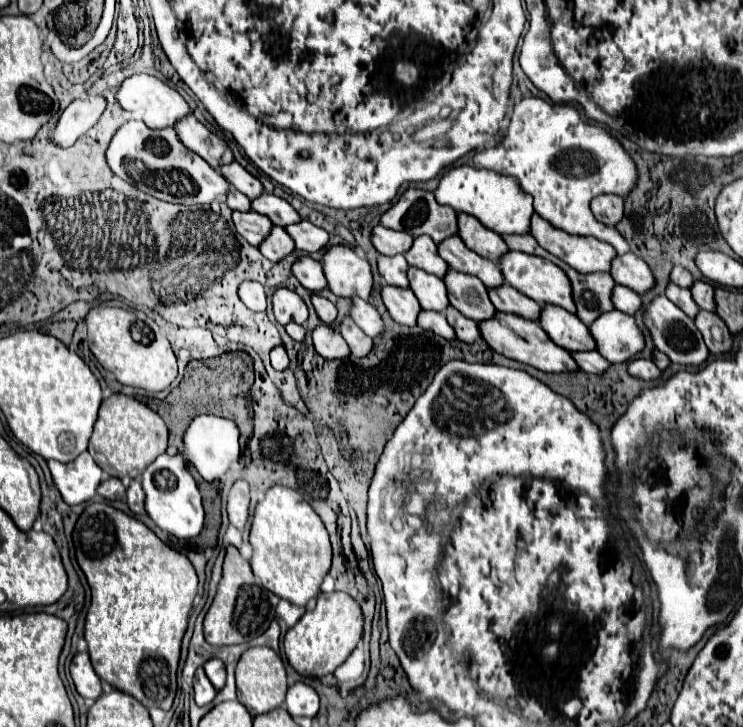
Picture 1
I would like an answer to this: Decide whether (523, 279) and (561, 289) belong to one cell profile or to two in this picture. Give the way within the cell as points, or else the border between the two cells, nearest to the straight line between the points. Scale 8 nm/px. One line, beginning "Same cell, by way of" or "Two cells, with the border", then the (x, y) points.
Same cell, by way of (530, 277)

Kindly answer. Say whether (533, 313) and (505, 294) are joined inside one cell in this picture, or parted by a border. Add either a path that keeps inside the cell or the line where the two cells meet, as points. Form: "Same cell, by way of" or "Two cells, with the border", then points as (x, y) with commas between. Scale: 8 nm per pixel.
Same cell, by way of (513, 306)

